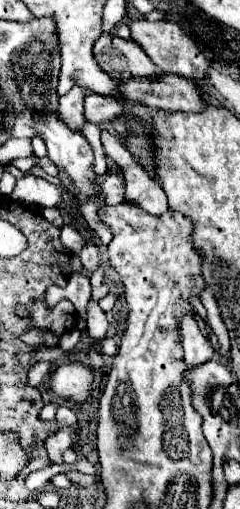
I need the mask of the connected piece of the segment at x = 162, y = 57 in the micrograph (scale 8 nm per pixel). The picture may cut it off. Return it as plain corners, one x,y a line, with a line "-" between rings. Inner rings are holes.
133,21
129,25
131,29
131,41
139,43
143,47
143,51
147,51
149,59
157,65
159,71
163,73
175,73
187,79
201,79
207,75
207,67
209,61
205,59
205,55
197,49
195,41
177,25
171,21

